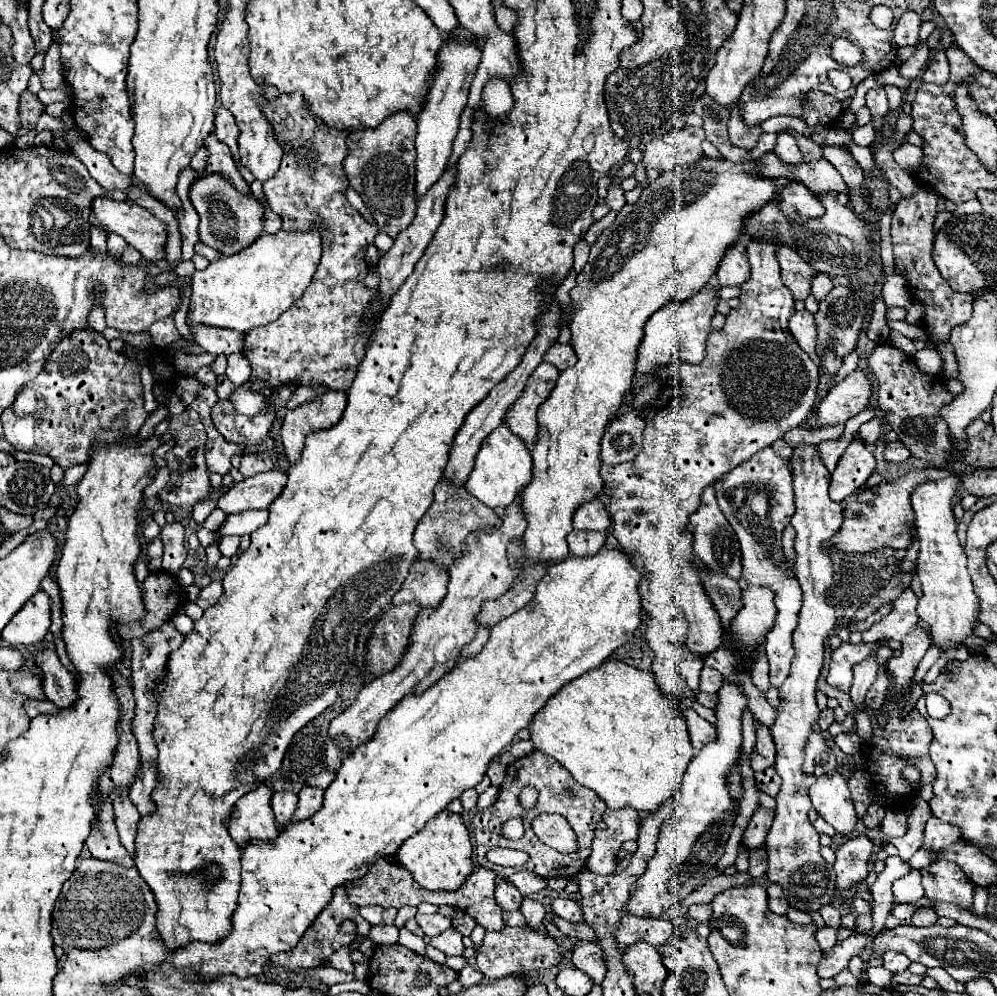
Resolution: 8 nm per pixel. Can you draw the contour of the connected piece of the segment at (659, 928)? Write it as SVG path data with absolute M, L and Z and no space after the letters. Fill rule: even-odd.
M625 914L623 920L619 920L619 932L615 932L615 938L619 944L631 946L635 942L647 942L653 946L665 944L673 938L675 926L669 920L663 918L637 918L631 914Z

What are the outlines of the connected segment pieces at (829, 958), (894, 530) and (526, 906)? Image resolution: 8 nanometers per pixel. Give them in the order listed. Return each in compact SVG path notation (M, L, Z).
M855 932L851 938L841 940L831 950L823 952L823 958L821 958L819 968L817 968L819 978L833 978L833 976L837 976L841 970L847 968L851 956L859 954L865 948L867 942L869 942L869 936L863 936L863 934Z
M925 468L925 470L911 470L907 474L903 474L901 478L893 480L893 482L881 482L873 488L865 488L859 490L857 494L853 494L851 498L843 500L843 526L841 530L835 534L835 540L827 542L827 548L835 548L839 552L847 552L847 554L867 554L867 552L875 552L881 548L909 548L911 540L915 538L915 516L913 516L913 508L911 508L911 492L923 484L925 480L939 480L945 478L947 474L953 474L949 470L937 470L937 468Z
M525 898L519 910L521 910L521 914L525 916L525 920L527 920L527 926L529 926L529 928L539 926L539 924L541 924L541 920L545 918L545 908L543 908L543 904L541 904L541 902L537 902L537 900L531 900L531 898Z

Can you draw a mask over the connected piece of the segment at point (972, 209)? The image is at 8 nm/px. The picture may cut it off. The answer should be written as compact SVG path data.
M975 198L975 200L969 200L969 202L963 202L963 204L955 206L955 212L953 212L953 215L967 216L970 214L977 214L977 212L981 212L981 204L979 204L979 200Z

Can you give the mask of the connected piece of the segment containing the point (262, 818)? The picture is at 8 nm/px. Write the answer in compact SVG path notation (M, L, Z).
M261 784L233 806L229 820L229 834L243 850L251 840L275 840L279 828L271 812L271 788Z

